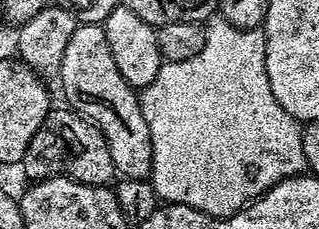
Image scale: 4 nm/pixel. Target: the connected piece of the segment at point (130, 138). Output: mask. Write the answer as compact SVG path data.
M77 24L70 42L66 42L66 55L58 73L60 88L64 91L67 107L85 120L92 121L110 146L117 173L123 179L148 180L152 175L152 143L146 118L140 109L137 89L131 88L122 78L110 54L103 24Z

